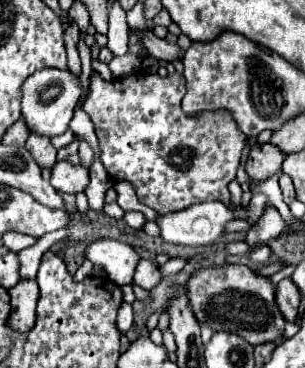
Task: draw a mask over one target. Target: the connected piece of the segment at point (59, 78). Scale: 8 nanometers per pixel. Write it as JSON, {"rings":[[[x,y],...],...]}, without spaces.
{"rings":[[[42,69],[30,75],[22,85],[22,119],[30,129],[30,133],[42,135],[48,139],[62,135],[68,129],[68,123],[72,119],[72,111],[74,111],[74,105],[78,103],[80,93],[82,93],[82,85],[70,71]]]}

